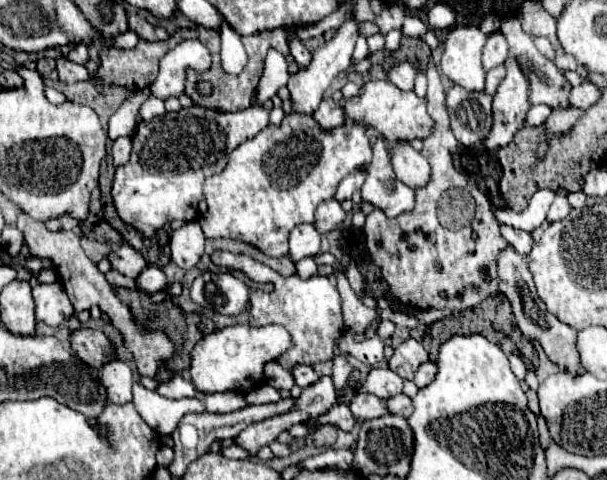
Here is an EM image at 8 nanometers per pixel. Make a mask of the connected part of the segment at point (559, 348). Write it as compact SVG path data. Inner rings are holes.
M506 246L498 254L498 278L500 278L500 292L512 302L514 318L518 328L528 336L542 344L544 352L552 362L556 362L560 368L568 368L568 372L580 372L580 354L576 352L576 330L568 324L560 322L556 316L552 316L544 302L536 294L536 286L532 280L532 274L528 270L528 260L520 256L512 246Z

